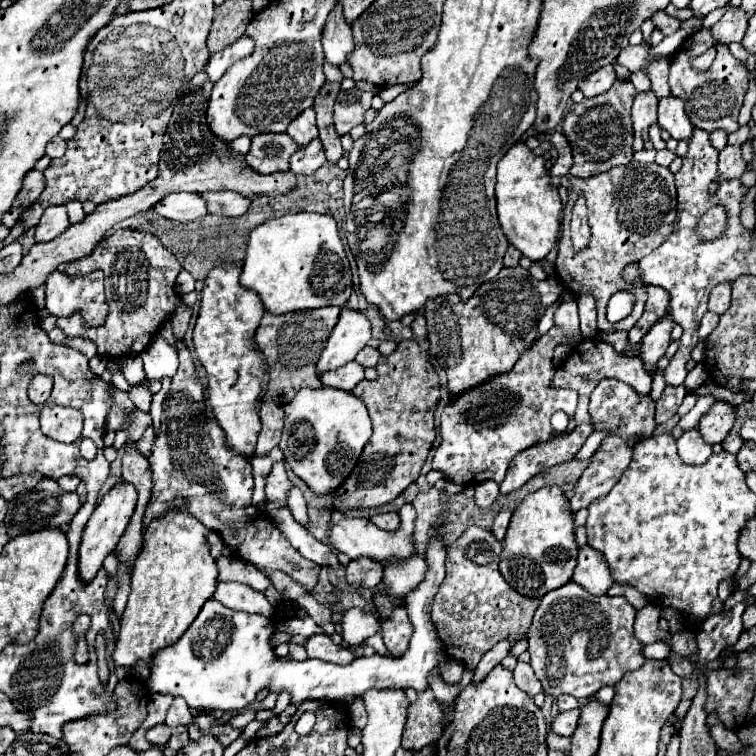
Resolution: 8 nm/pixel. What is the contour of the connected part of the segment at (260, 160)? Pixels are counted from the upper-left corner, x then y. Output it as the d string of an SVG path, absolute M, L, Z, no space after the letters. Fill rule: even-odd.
M258 134L252 138L252 148L246 164L260 174L290 170L290 156L298 150L296 142L286 134Z

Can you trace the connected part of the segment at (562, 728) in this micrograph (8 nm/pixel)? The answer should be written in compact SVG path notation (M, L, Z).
M578 708L568 710L568 712L560 712L554 718L554 722L550 724L550 732L558 734L558 736L572 736L576 726L578 726L578 716L580 716Z

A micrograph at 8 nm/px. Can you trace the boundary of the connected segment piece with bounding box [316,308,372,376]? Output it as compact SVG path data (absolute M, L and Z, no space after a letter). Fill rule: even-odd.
M342 308L340 320L316 364L318 376L328 370L336 370L356 358L356 354L370 340L370 322L362 312Z

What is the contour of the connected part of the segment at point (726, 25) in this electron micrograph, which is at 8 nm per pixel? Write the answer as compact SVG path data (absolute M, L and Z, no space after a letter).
M728 8L728 12L720 18L720 22L712 28L714 38L720 44L732 44L732 42L742 42L744 32L748 28L748 16L742 8Z

